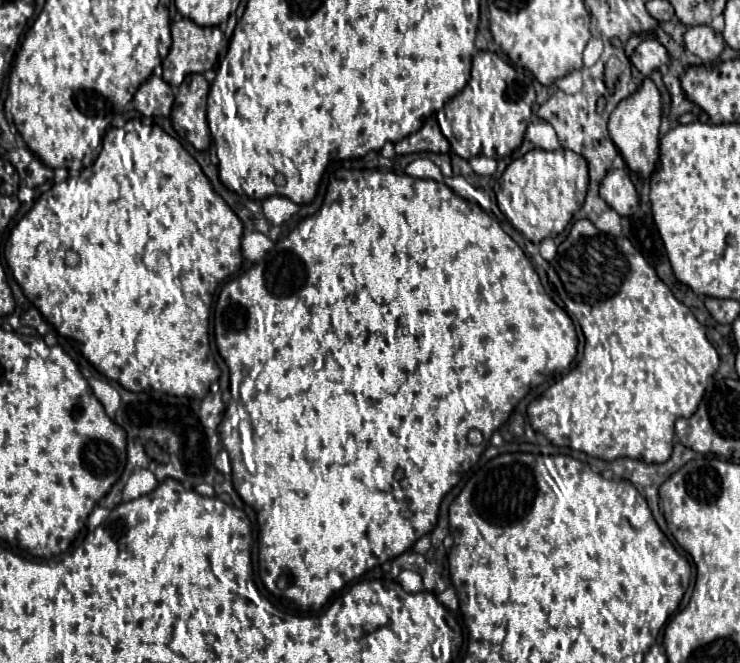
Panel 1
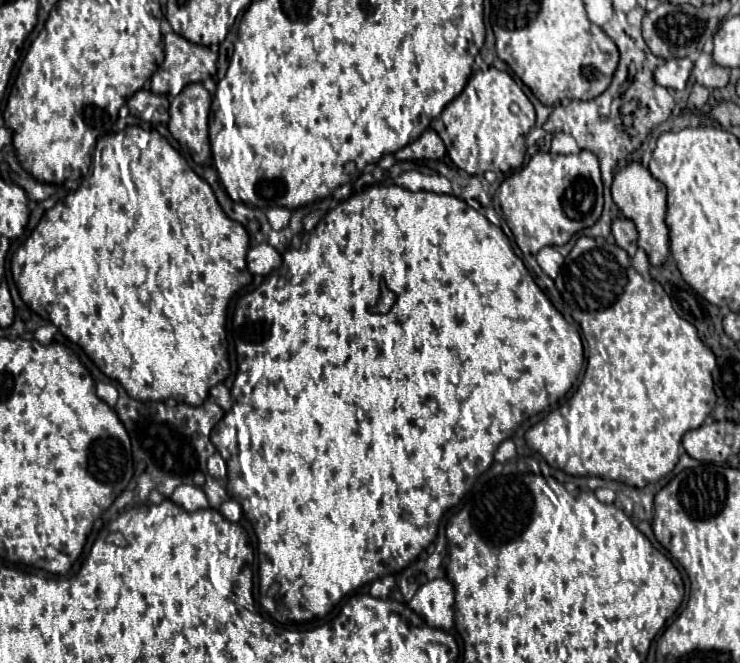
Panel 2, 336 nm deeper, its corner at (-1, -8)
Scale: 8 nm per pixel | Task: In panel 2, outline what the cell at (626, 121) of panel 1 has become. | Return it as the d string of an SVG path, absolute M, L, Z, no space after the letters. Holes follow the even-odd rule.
M631 162L625 166L625 170L615 174L611 192L621 214L635 224L639 234L637 246L647 252L651 266L663 266L669 258L669 228L665 224L665 196L667 196L665 186L657 182L649 174L649 170L643 168L639 162Z

